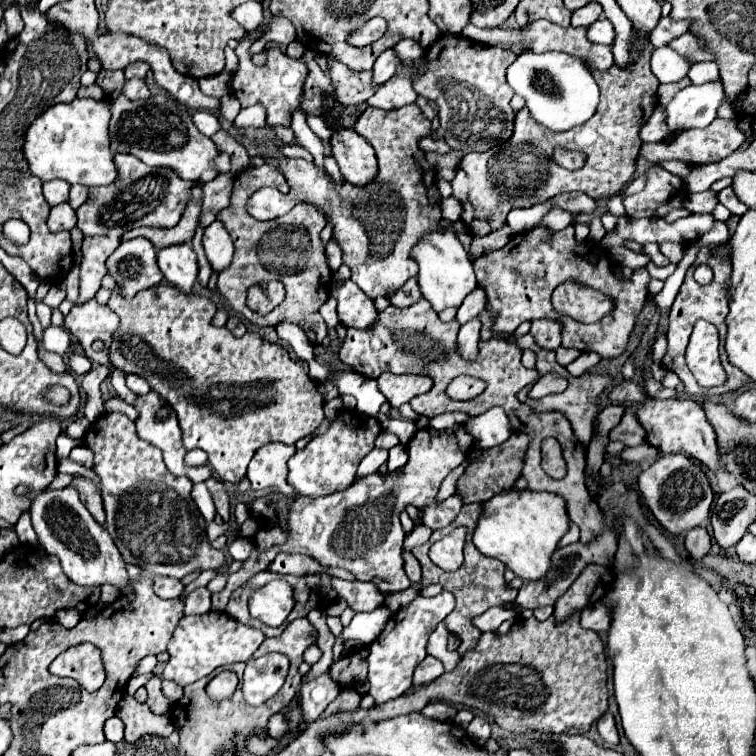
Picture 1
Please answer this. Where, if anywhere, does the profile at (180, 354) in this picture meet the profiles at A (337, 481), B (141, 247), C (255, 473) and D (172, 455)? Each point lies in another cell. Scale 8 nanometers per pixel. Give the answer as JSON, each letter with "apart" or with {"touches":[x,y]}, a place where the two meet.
{"A":{"touches":[318,425]},"B":{"touches":[138,291]},"C":{"touches":[261,448]},"D":{"touches":[176,416]}}

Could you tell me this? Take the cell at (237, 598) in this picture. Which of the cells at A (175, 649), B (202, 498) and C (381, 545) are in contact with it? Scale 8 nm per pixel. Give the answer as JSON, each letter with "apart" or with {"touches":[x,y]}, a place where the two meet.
{"A":{"touches":[246,623]},"B":"apart","C":{"touches":[245,582]}}

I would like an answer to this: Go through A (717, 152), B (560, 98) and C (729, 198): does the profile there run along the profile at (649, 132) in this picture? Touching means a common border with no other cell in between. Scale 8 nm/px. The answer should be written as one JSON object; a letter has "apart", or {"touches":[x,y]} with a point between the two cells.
{"A":{"touches":[653,142]},"B":"apart","C":"apart"}

